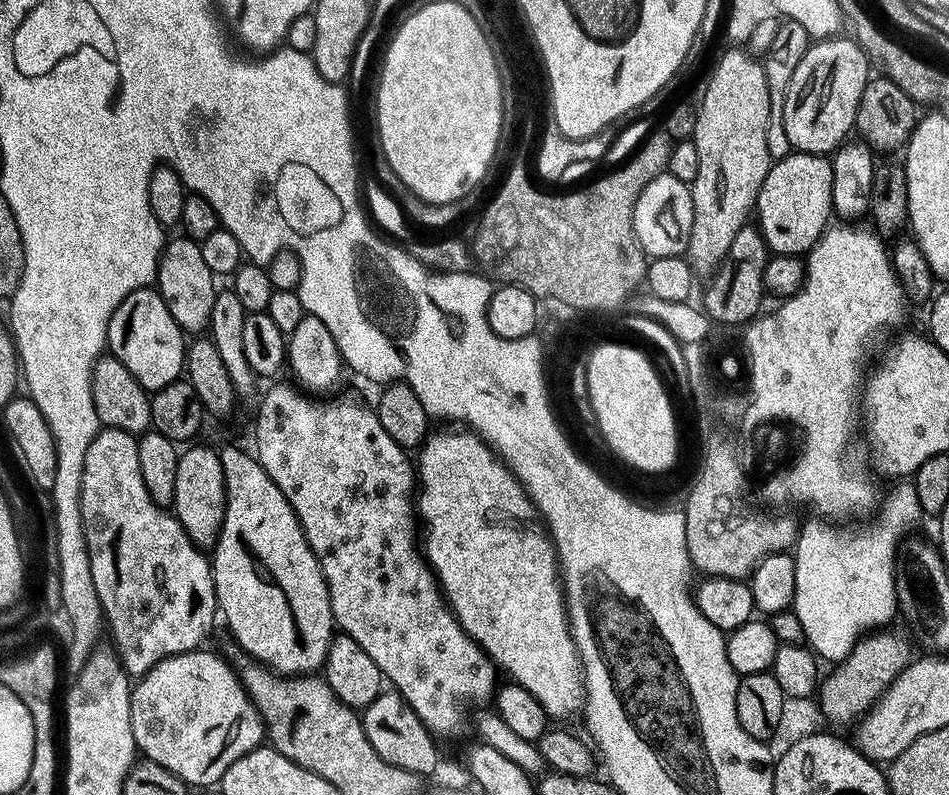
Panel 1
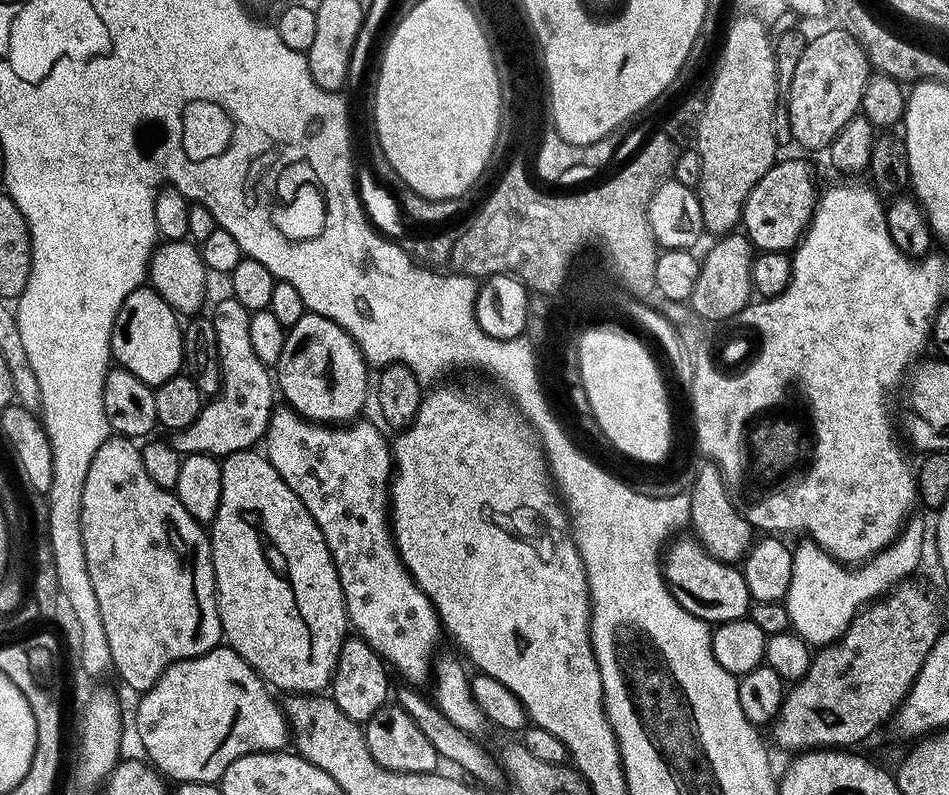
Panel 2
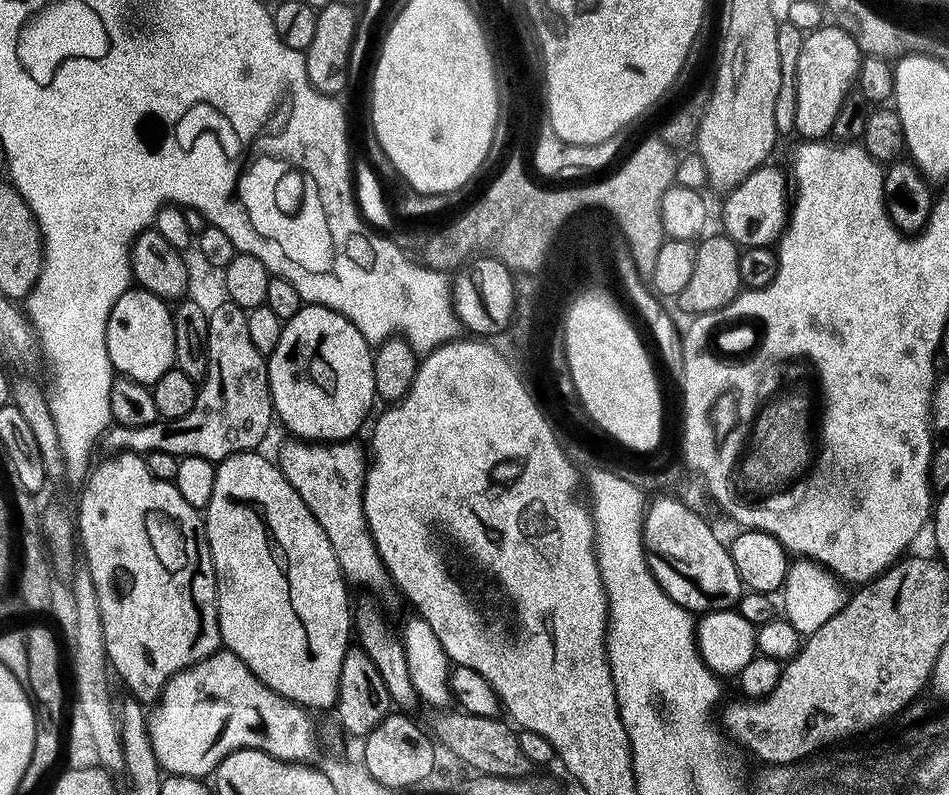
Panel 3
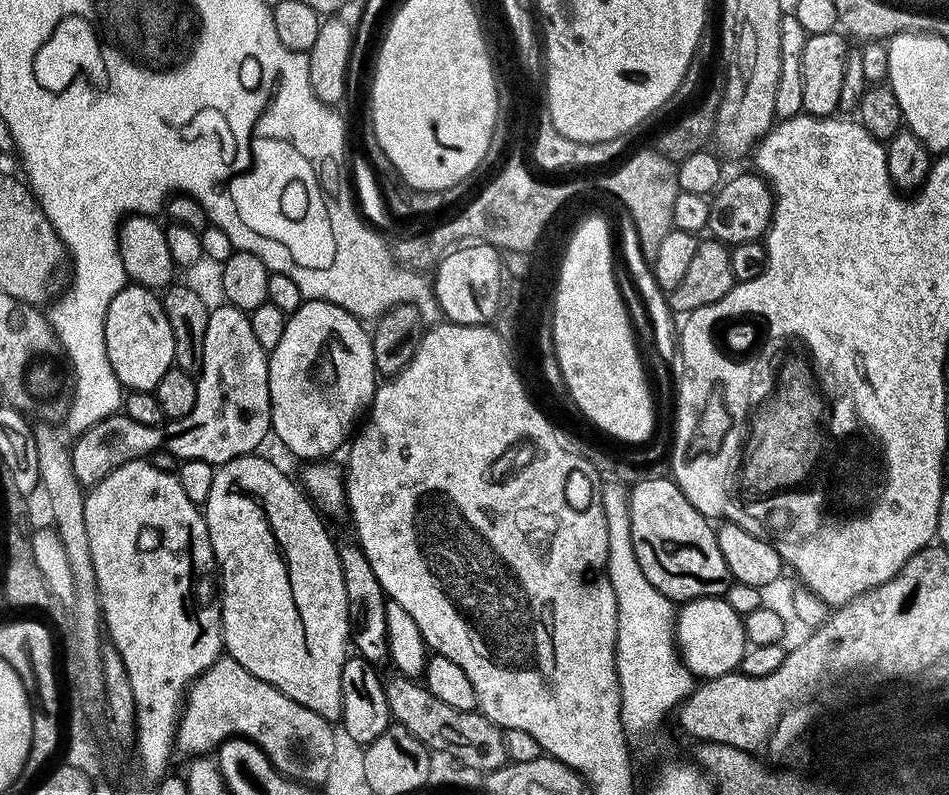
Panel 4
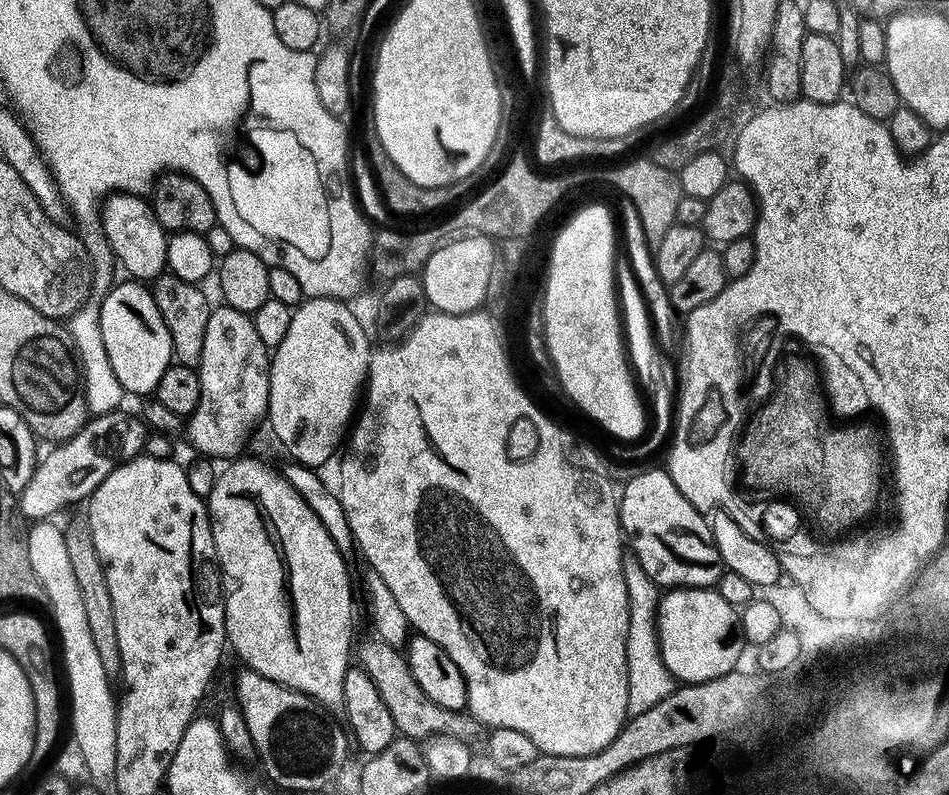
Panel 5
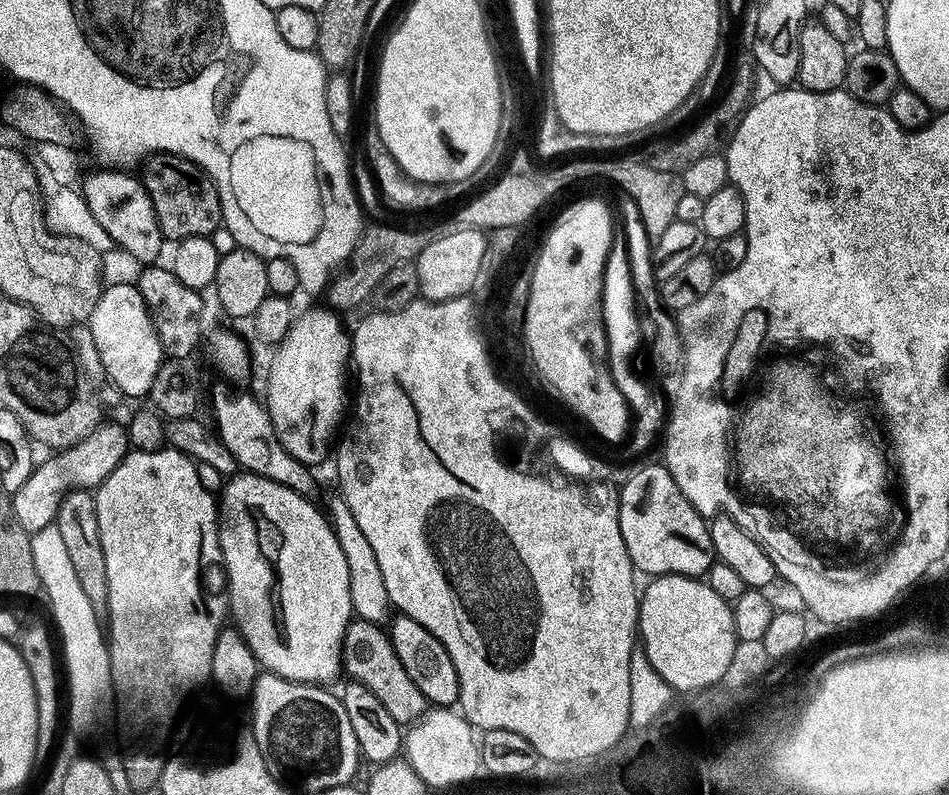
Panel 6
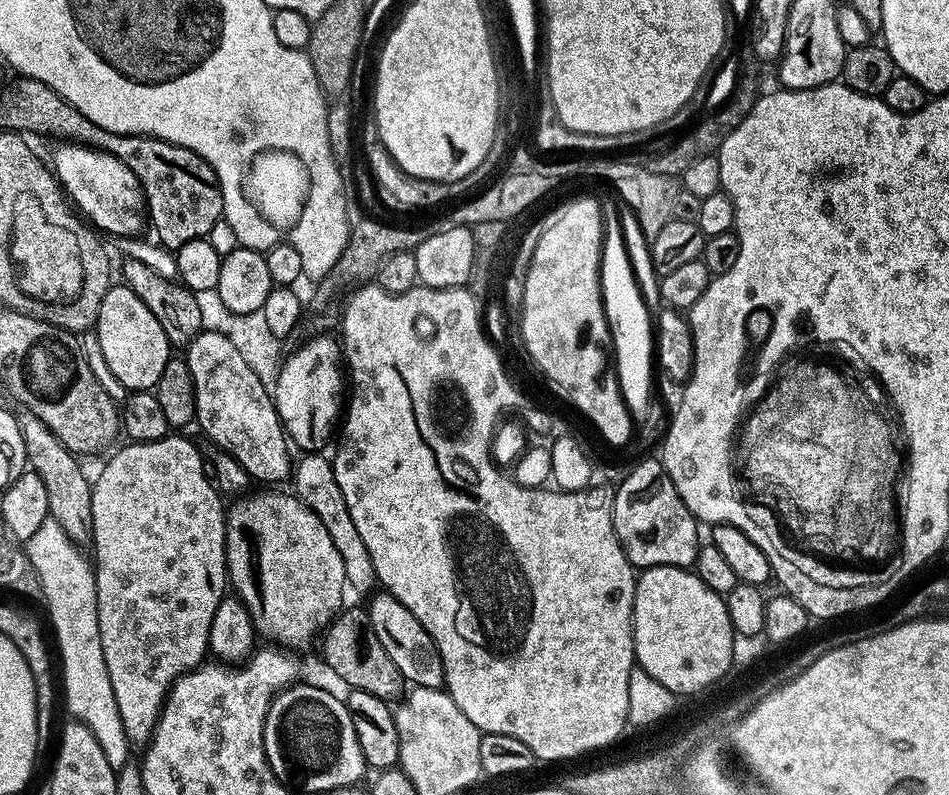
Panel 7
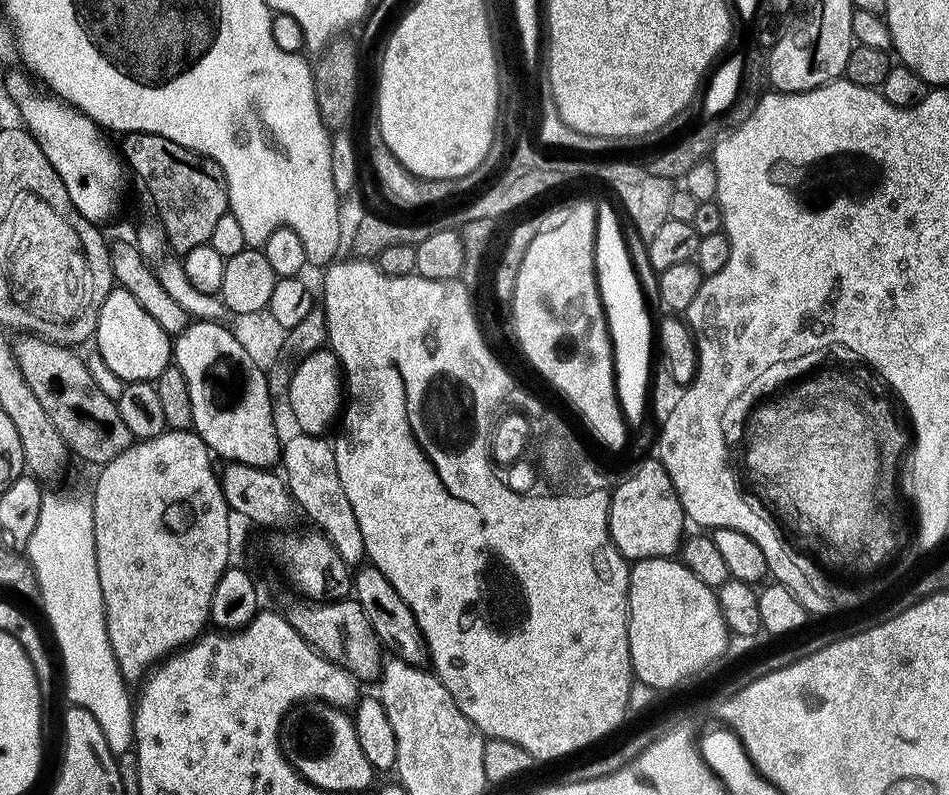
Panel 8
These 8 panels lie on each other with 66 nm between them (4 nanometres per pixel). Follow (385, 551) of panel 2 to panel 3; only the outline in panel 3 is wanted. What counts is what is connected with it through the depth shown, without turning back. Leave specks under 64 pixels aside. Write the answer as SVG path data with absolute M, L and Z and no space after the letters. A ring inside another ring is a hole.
M288 438L280 448L278 467L290 482L290 486L298 490L302 502L306 502L306 506L312 511L326 538L330 538L330 546L334 546L334 554L338 558L345 581L355 586L355 584L376 584L380 579L385 579L386 569L379 553L376 552L376 543L372 541L372 533L368 531L368 519L364 516L365 449L363 452L356 442L323 443Z

